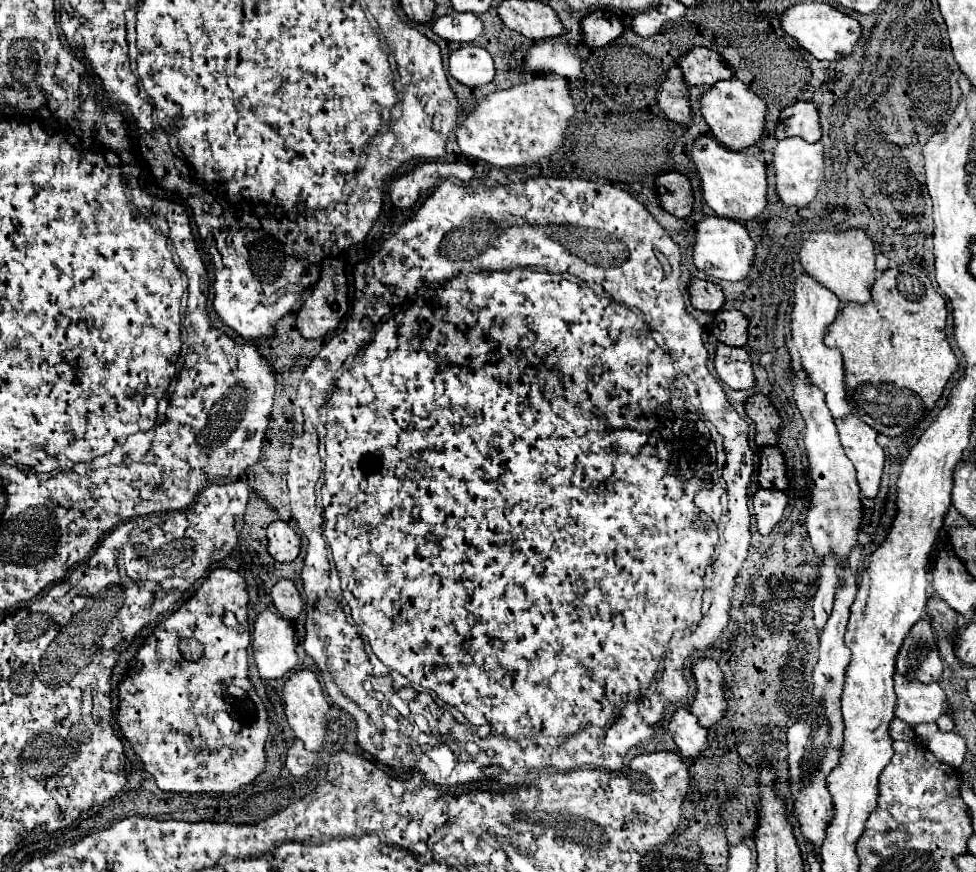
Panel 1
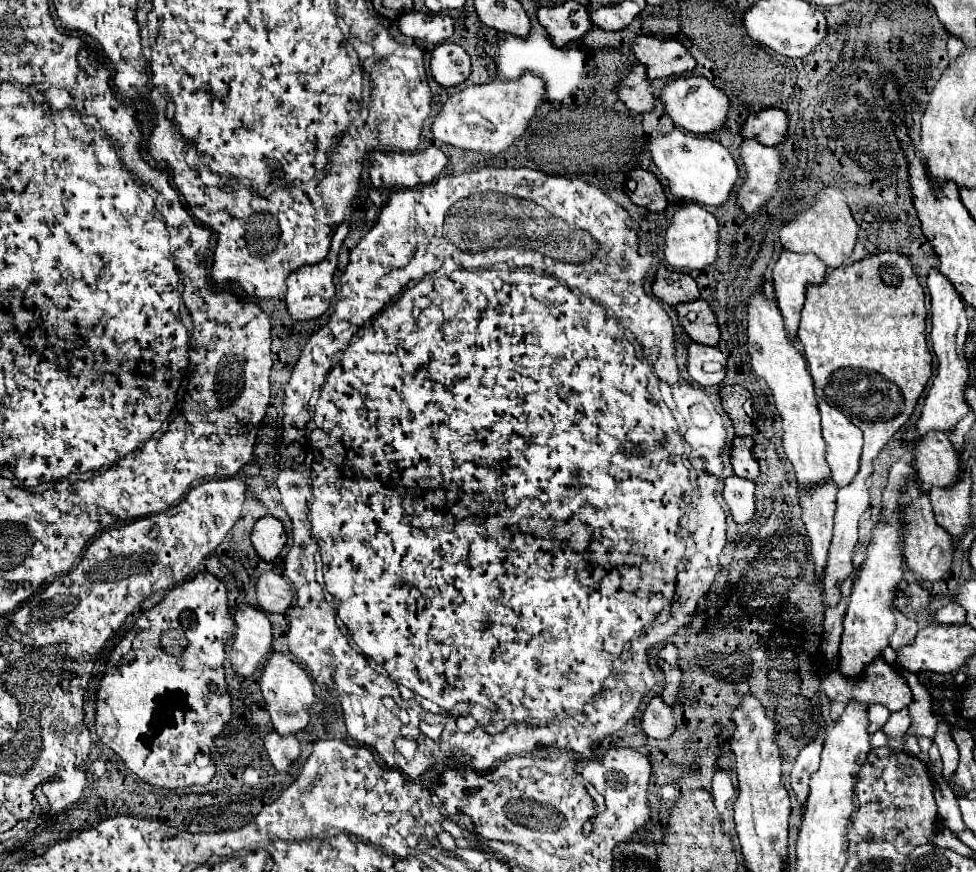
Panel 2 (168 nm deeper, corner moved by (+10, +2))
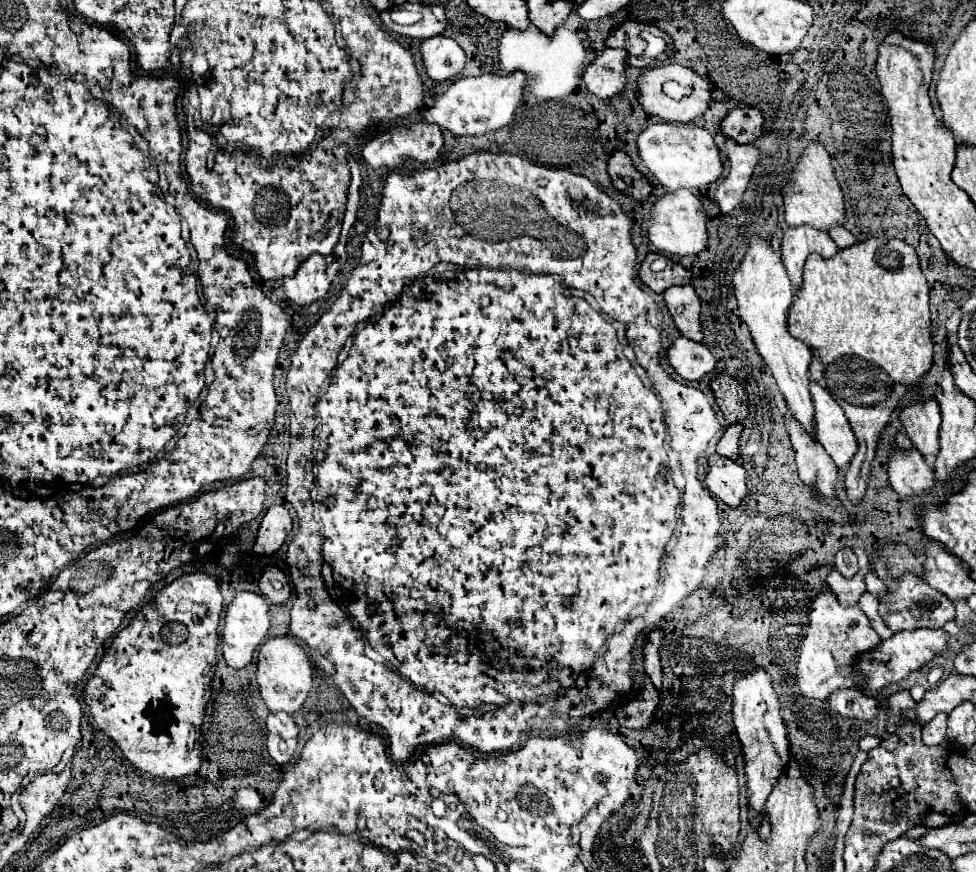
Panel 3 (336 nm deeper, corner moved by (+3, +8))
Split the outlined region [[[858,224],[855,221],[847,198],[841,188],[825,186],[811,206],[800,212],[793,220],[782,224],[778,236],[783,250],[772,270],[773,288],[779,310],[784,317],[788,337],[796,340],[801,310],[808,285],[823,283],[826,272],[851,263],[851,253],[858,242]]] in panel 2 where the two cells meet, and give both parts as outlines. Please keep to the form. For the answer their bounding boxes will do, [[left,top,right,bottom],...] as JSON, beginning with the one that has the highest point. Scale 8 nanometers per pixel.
[[778,186,858,272],[772,250,827,340]]

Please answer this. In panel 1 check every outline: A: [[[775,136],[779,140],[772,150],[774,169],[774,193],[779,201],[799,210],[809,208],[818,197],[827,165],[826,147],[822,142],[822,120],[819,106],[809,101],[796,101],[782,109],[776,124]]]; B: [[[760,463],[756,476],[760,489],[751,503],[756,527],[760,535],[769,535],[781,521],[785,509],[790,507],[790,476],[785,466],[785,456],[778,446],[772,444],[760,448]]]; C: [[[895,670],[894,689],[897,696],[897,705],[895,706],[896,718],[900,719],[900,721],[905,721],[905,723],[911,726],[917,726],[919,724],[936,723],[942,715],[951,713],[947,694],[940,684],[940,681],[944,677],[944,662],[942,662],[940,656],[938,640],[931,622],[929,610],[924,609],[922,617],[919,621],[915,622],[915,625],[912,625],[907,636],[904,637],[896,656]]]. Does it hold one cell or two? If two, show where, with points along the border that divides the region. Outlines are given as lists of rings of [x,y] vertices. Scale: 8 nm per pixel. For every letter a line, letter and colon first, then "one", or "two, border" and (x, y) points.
A: two, border (779, 140), (786, 136), (796, 135), (809, 142), (820, 141)
B: two, border (761, 488), (774, 488), (788, 492)
C: two, border (895, 672), (899, 672), (909, 680), (918, 680), (924, 683), (937, 682), (939, 684)

